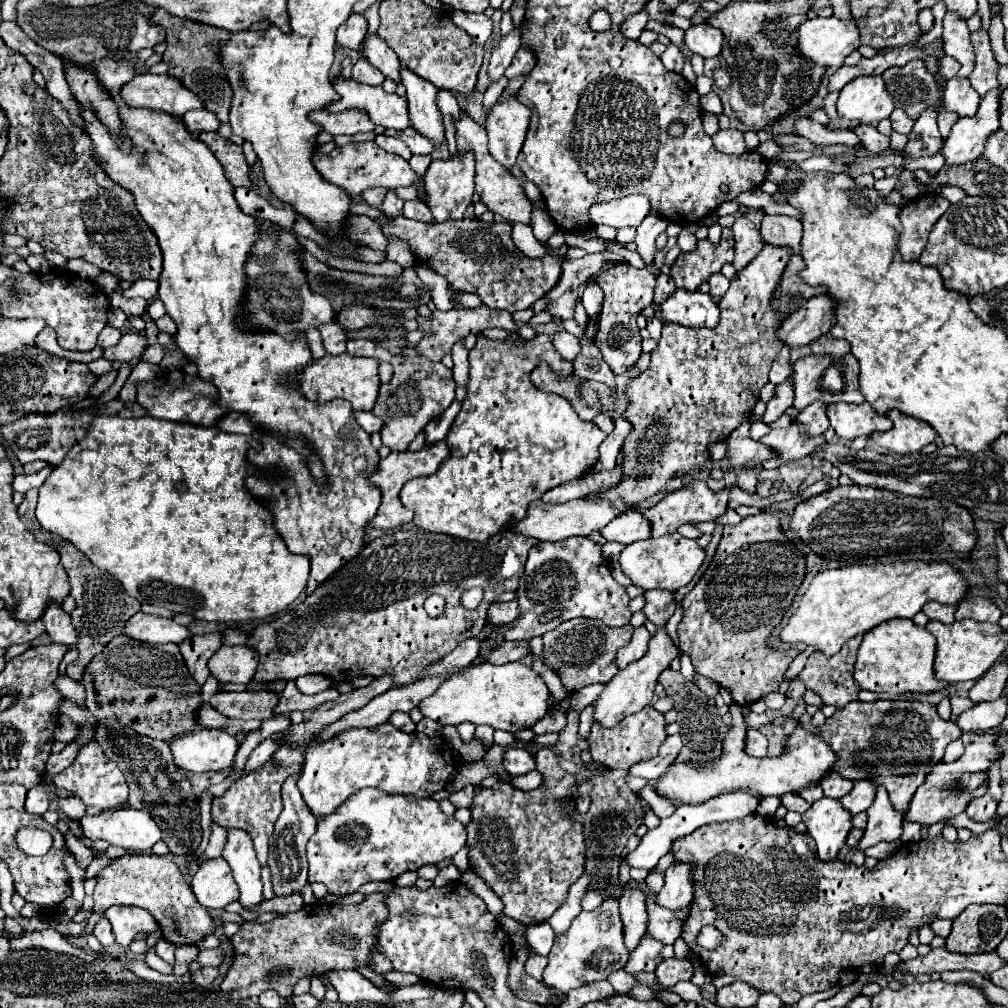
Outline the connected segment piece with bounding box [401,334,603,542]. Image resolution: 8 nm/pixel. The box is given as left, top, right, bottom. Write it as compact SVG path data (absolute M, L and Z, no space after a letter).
M539 334L525 344L517 344L515 340L499 342L485 336L477 338L475 348L469 350L467 396L447 434L451 456L441 462L433 476L413 478L401 490L403 506L415 512L415 526L427 532L441 532L465 540L487 542L493 534L499 534L513 522L523 520L527 516L527 506L533 500L539 500L549 488L591 472L599 460L603 432L597 424L583 422L573 406L567 400L561 400L561 396L533 388L529 374L541 360L548 362L558 376L573 373L571 362L562 359L545 334Z

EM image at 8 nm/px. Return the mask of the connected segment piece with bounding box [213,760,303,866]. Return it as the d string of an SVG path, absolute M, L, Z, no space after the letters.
M267 760L261 768L249 772L241 780L237 780L223 796L213 798L213 822L223 826L223 828L239 828L245 830L255 846L257 860L261 866L267 864L267 844L273 834L273 824L279 818L283 810L283 800L281 800L281 786L289 776L301 774L303 764L291 764L287 768L275 768L273 760Z

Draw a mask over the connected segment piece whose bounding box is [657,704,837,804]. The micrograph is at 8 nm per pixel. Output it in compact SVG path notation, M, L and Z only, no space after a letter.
M729 704L729 712L733 716L733 726L729 730L729 736L725 736L723 754L713 768L693 768L693 764L673 764L669 772L661 778L657 790L673 800L681 800L687 804L703 804L703 800L709 800L711 796L719 796L723 792L733 790L751 790L753 794L765 798L765 796L783 796L787 792L797 794L805 784L819 784L821 776L829 774L831 766L835 764L837 756L833 756L833 750L823 742L817 740L815 734L805 732L801 726L789 734L787 752L779 758L751 758L745 754L745 730L741 718L741 708L737 704Z

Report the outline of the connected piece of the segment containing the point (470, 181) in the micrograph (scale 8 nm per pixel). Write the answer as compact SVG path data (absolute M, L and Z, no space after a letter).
M473 152L455 154L447 160L433 160L427 168L425 176L425 192L427 192L427 206L431 208L437 222L447 220L461 220L467 206L471 204L471 194L475 190L475 156Z

